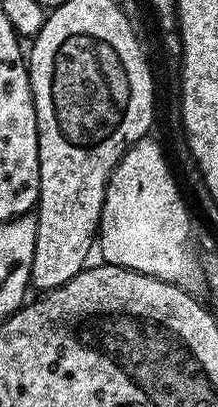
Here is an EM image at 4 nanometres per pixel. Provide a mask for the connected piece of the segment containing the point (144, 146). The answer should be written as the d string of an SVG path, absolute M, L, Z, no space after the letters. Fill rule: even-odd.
M149 136L135 142L122 156L120 163L108 181L106 196L102 204L100 229L98 231L98 254L109 266L130 268L134 272L142 272L146 276L154 276L163 282L175 282L177 286L191 287L195 278L202 274L202 258L196 255L192 247L192 218L188 215L188 206L180 195L181 183L172 175L168 167L169 155Z

